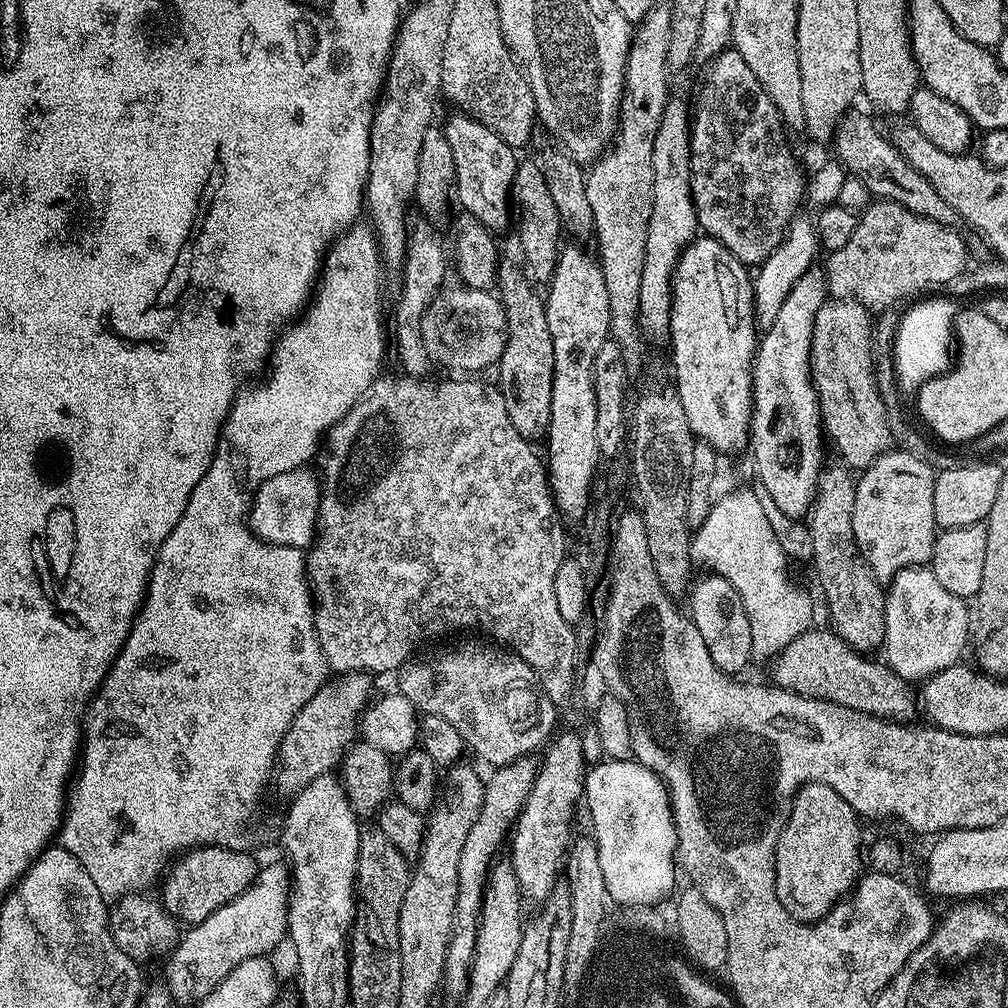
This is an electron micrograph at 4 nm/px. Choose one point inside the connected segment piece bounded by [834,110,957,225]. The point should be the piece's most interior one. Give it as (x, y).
(867, 155)

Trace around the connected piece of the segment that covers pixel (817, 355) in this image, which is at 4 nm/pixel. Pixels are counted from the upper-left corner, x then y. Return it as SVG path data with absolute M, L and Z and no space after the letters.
M851 298L825 300L814 318L810 366L812 385L820 403L820 419L827 439L831 443L833 440L840 451L839 459L852 470L869 468L893 447L888 412L880 397L882 388L876 382L872 366L872 325L869 309Z

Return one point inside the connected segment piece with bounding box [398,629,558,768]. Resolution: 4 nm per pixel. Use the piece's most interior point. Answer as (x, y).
(489, 694)

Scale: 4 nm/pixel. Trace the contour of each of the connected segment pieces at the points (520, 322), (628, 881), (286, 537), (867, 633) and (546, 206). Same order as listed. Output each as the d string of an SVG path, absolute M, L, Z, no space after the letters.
M499 263L496 294L503 302L507 320L507 344L497 367L498 387L506 402L506 412L518 434L530 442L545 435L553 401L554 346L546 321L543 297L536 294L533 283L517 264Z
M635 759L627 760L609 760L591 765L587 769L584 777L583 799L588 800L588 808L592 811L592 829L591 835L594 837L598 846L597 860L602 862L602 878L606 878L606 890L613 905L631 906L631 905L655 905L663 901L663 896L671 890L676 884L676 872L678 876L678 864L676 859L676 827L672 821L672 804L668 800L668 789L664 787L663 780L654 775L646 766L636 763Z
M301 466L274 474L272 480L261 483L253 495L247 523L256 537L265 540L267 544L307 550L316 538L316 519L319 516L320 481L313 469L311 472L308 466Z
M829 463L820 473L820 483L816 498L806 517L808 523L808 536L812 539L812 564L816 567L816 580L824 591L824 604L832 615L831 627L837 636L851 646L855 652L861 654L871 653L871 648L879 649L884 642L886 634L886 606L884 598L885 589L881 581L876 579L872 568L864 560L864 555L858 550L854 538L854 494L856 493L856 480L853 473L843 463Z
M521 159L517 163L510 196L514 201L514 232L516 228L520 235L520 252L524 255L523 267L533 281L547 282L551 280L560 256L562 225L554 198L550 198L550 189L546 187L546 178L542 178L542 170L538 170L535 159Z

